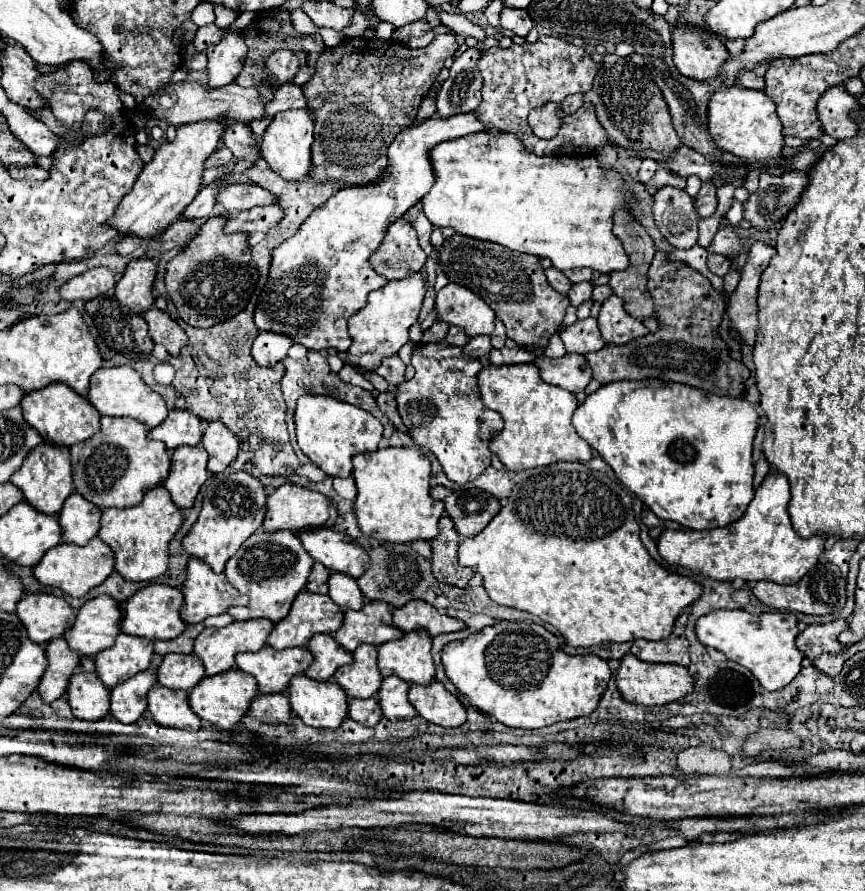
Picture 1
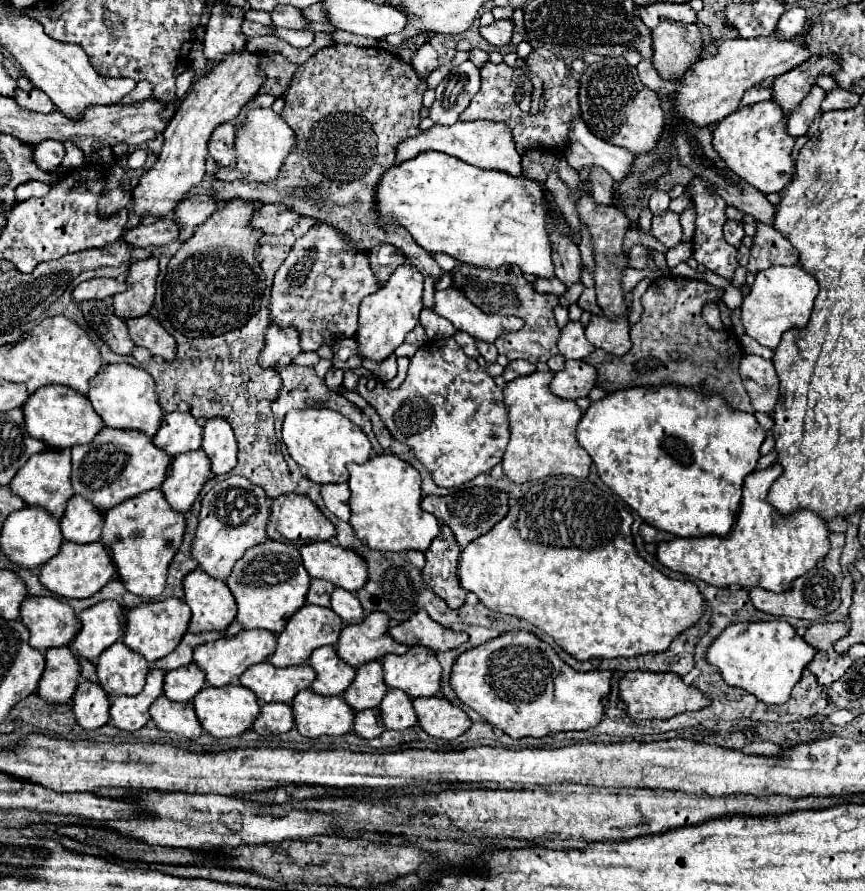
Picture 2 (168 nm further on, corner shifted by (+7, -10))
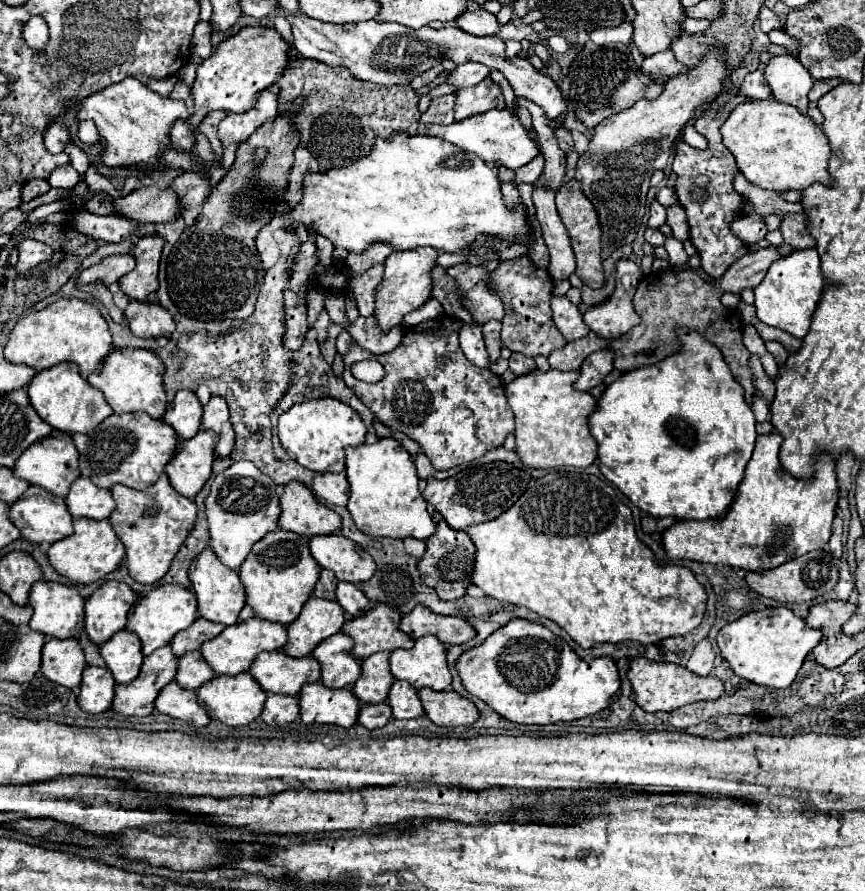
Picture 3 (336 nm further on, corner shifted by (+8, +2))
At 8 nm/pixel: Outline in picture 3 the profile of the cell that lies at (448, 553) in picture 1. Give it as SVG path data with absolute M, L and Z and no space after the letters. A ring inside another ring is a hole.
M438 511L432 513L432 519L436 523L436 533L430 539L426 539L426 553L418 563L418 571L422 581L428 587L436 589L440 599L452 601L462 597L466 593L466 587L472 583L470 573L472 573L472 557L476 549L472 545L472 539L464 531L454 531Z

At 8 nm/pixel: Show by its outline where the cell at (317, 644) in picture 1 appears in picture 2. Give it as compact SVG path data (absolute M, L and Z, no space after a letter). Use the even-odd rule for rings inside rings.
M335 647L315 649L307 663L317 673L311 689L319 695L341 695L355 679L355 669L339 659Z

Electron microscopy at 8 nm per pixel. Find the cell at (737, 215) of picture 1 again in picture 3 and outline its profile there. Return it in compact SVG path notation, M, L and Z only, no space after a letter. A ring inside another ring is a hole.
M756 213L754 215L742 215L738 219L734 219L732 223L732 233L742 239L746 245L752 245L760 239L764 239L764 235L768 233L764 223L762 223L762 217L758 217Z

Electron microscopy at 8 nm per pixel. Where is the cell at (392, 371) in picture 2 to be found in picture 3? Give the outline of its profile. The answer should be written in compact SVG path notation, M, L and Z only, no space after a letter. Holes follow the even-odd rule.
M358 317L356 323L352 323L352 327L348 329L352 339L366 351L374 353L374 355L384 355L390 353L398 347L398 343L402 341L404 335L404 327L396 327L390 333L380 333L380 329L376 329L376 321L374 317Z

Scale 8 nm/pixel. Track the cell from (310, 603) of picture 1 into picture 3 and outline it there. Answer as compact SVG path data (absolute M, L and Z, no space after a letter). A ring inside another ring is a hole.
M310 597L300 615L286 627L288 641L282 651L290 657L306 657L320 641L338 633L344 621L344 609L336 601Z

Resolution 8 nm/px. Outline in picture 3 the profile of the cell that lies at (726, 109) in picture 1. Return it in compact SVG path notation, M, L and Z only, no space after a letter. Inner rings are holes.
M752 99L734 107L720 127L726 149L734 155L744 177L768 191L802 191L812 183L830 183L830 147L822 129L796 107L776 99Z

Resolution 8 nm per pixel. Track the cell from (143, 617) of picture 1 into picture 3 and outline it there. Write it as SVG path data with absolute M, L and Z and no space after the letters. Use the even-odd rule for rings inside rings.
M158 585L134 603L126 629L136 633L142 641L142 653L150 655L154 649L164 647L172 641L176 631L188 629L196 621L196 597L192 591L180 585Z

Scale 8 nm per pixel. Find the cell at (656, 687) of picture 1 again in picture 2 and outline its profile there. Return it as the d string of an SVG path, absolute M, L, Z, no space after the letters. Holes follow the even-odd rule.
M629 671L621 679L619 689L631 719L669 719L683 711L697 711L711 705L711 699L705 693L701 693L697 687L685 685L677 673Z

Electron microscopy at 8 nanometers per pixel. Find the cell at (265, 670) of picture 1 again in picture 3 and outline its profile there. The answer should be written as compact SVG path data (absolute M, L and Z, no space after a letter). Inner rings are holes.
M270 651L260 653L260 657L254 659L250 675L266 693L298 695L304 683L320 679L320 663L312 655L294 659L282 651Z

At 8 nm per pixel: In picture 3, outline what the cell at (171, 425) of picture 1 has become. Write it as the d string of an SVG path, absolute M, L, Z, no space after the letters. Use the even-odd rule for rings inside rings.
M178 391L174 401L168 405L166 415L162 417L164 423L172 425L180 439L192 439L200 431L202 419L202 405L192 391Z

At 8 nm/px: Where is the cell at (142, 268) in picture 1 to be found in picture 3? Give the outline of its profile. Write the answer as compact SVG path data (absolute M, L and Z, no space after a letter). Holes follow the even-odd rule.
M146 235L140 237L140 241L132 247L130 255L136 259L136 267L118 281L124 295L136 301L146 301L146 297L158 289L158 263L162 245L162 237Z

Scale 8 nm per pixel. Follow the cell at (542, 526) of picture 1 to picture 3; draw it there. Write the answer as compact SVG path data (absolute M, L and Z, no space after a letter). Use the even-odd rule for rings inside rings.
M550 471L548 475L540 477L536 481L534 487L530 487L528 491L524 491L520 495L520 501L516 501L516 505L512 505L512 509L504 511L500 517L488 521L488 523L478 523L478 525L470 525L466 529L466 533L470 535L470 539L476 545L476 561L474 561L474 571L472 571L472 583L478 585L486 595L498 599L498 601L506 601L512 605L520 605L526 609L532 609L534 613L538 613L540 617L546 617L550 621L554 621L556 625L560 625L582 649L590 649L598 643L622 643L622 641L638 641L638 643L658 643L666 637L674 637L674 635L686 635L688 631L696 629L704 617L704 607L706 607L706 591L704 587L696 581L694 573L686 567L676 567L676 565L658 565L654 561L654 553L642 545L636 537L636 529L634 529L634 521L632 521L632 513L630 509L620 501L620 491L606 479L600 479L596 475L590 473L580 473L580 471Z

